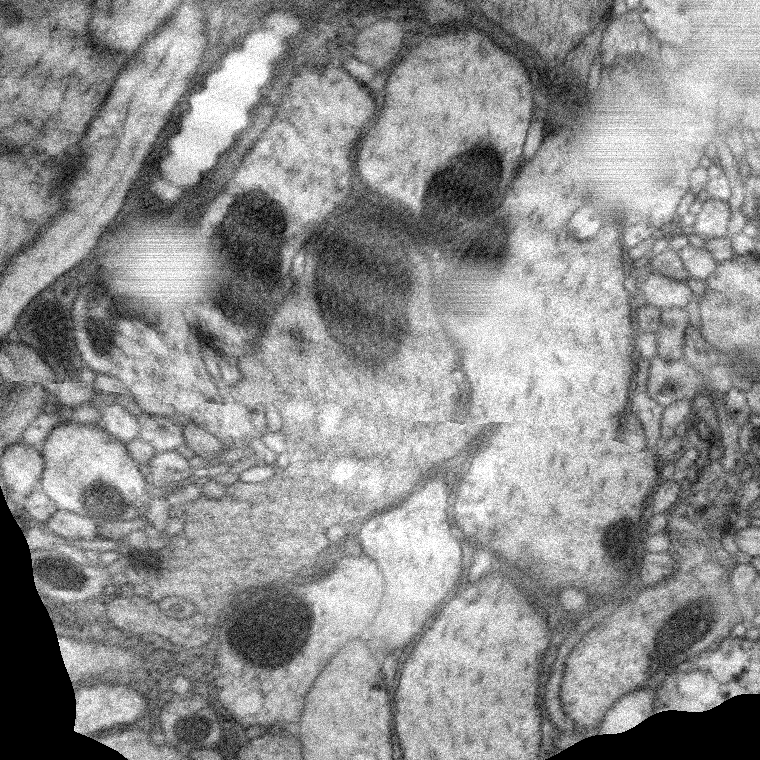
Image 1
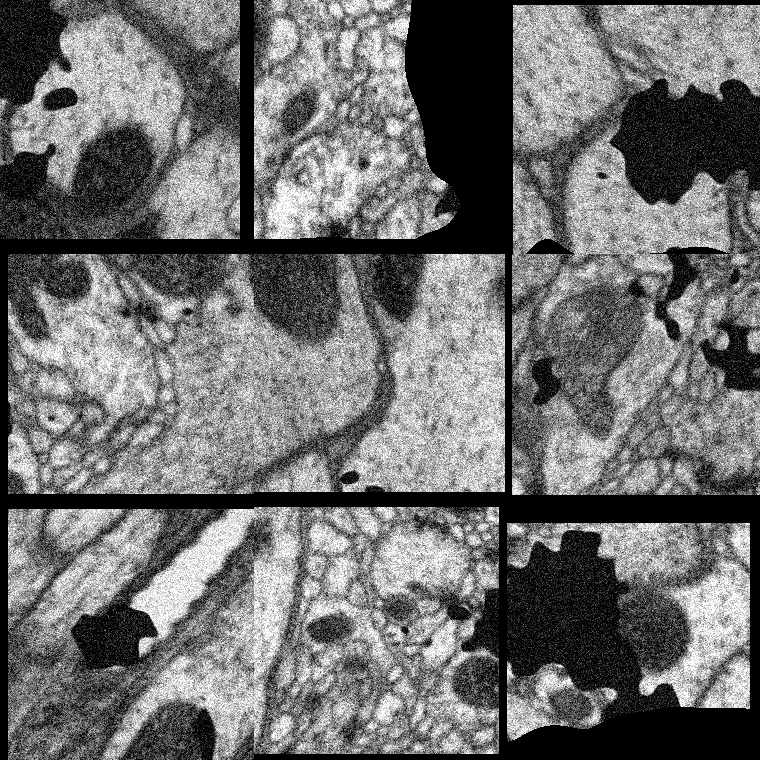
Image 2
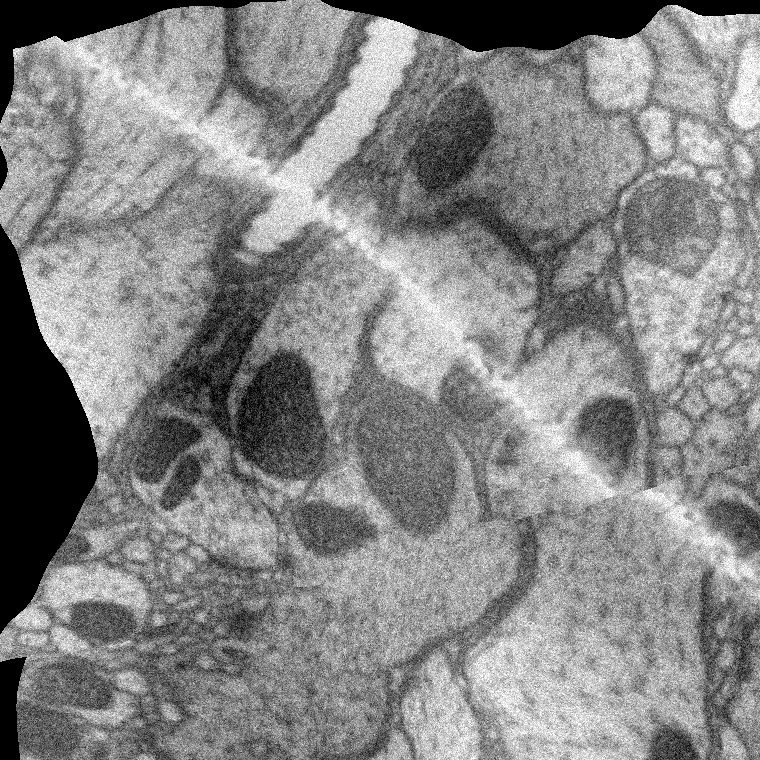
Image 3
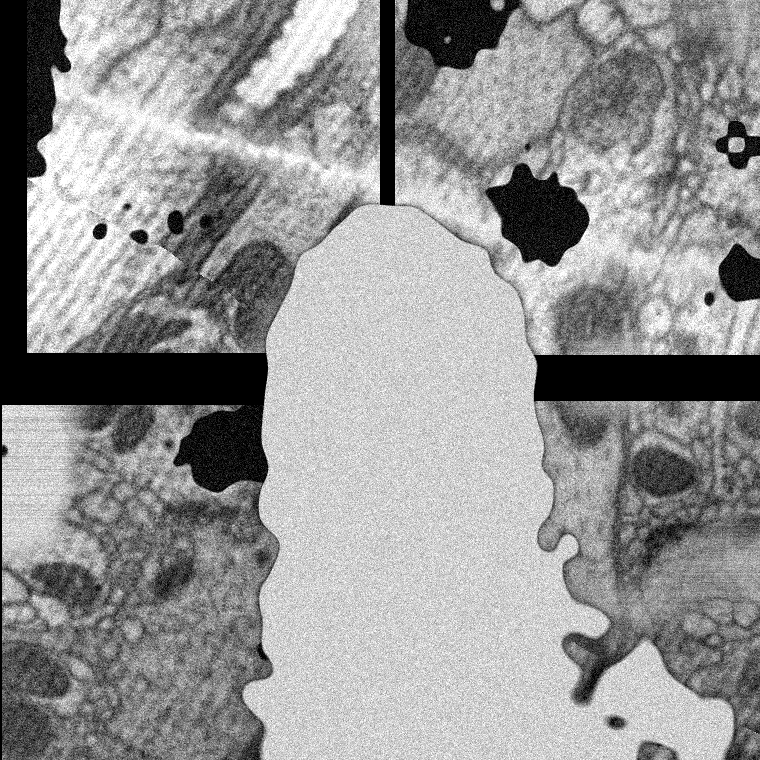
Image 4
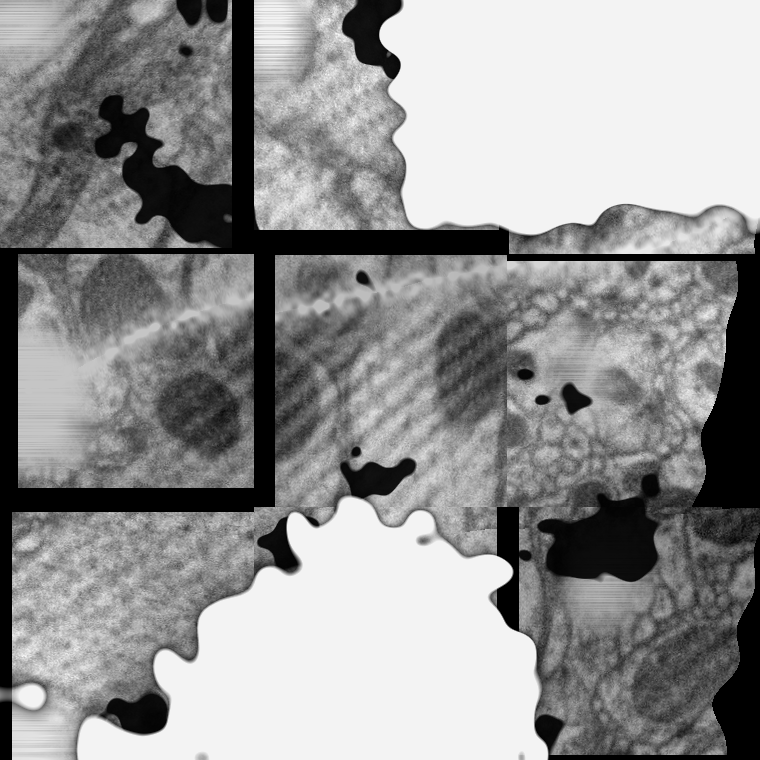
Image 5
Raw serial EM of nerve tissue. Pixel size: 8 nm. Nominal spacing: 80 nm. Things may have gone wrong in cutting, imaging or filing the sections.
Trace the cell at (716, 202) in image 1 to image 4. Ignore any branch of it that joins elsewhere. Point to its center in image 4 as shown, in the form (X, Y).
(701, 225)

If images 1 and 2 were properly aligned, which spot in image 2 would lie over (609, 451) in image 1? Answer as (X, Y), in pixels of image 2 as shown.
(475, 452)

